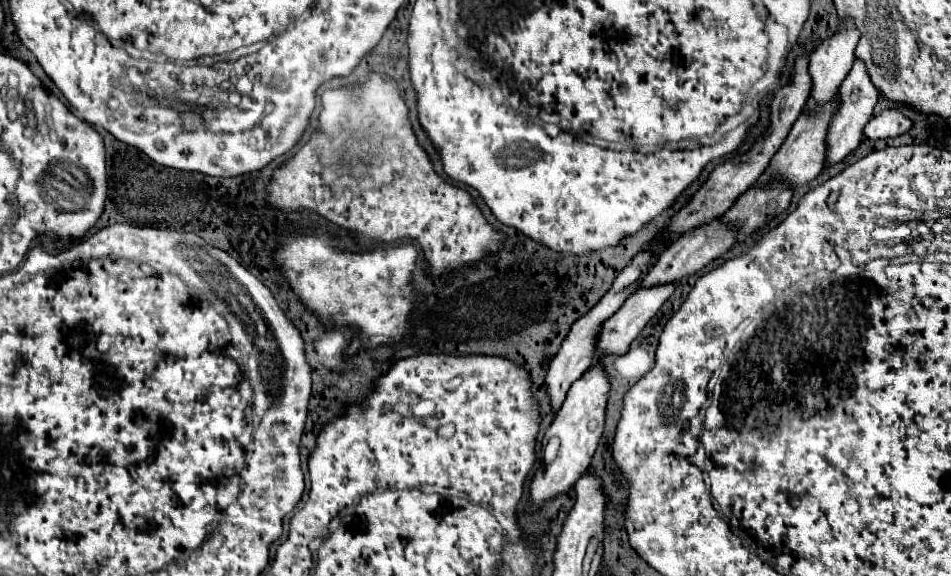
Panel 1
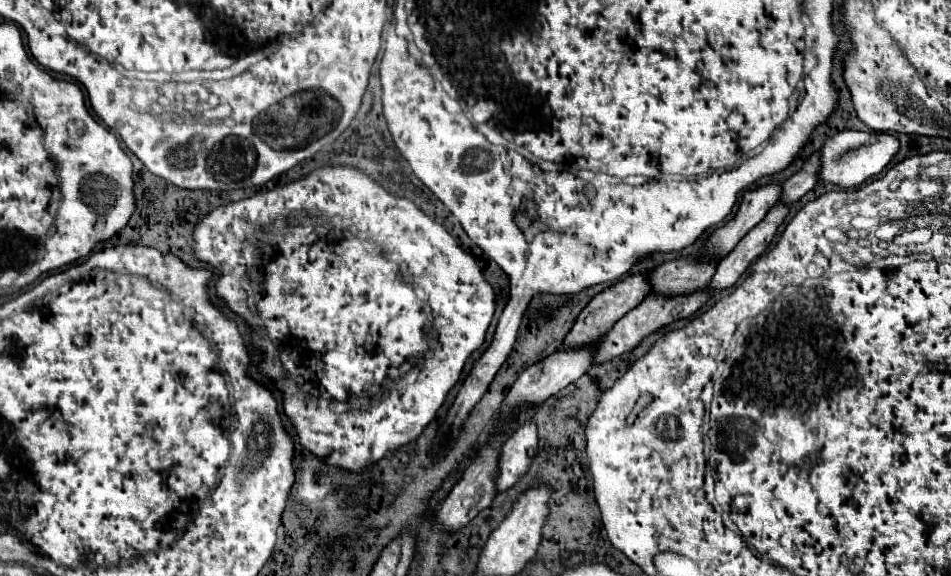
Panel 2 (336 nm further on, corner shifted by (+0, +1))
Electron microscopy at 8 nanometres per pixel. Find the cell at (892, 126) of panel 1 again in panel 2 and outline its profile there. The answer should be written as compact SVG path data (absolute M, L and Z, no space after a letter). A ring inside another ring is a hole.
M840 131L830 137L820 149L820 171L818 181L832 183L840 189L856 189L870 177L876 177L896 155L900 143L890 133L862 133L862 131Z

